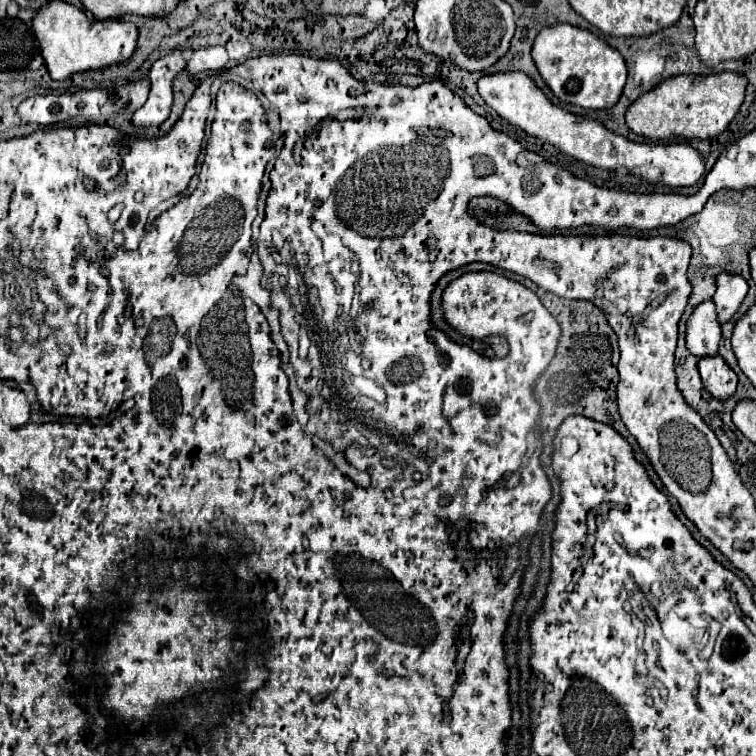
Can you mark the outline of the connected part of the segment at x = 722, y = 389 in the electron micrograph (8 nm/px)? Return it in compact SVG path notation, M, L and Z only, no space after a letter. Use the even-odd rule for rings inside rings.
M717 354L711 358L699 358L699 374L703 386L719 400L729 398L737 388L737 374L727 366L727 362Z

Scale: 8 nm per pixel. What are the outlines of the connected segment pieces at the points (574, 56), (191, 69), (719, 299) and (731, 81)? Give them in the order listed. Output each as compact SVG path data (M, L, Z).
M571 24L545 26L535 38L531 54L539 74L561 102L569 102L585 110L605 110L617 104L623 92L627 80L623 56L585 28Z
M201 46L193 50L193 56L189 58L187 72L197 74L203 70L223 70L227 64L227 52L225 46Z
M721 272L717 276L717 292L713 296L713 302L717 306L717 316L719 322L727 322L741 306L749 286L743 276L731 274L731 272Z
M719 72L705 78L681 74L661 80L653 90L641 94L625 112L627 126L645 138L667 140L671 136L709 140L721 134L743 104L747 78L737 72Z

